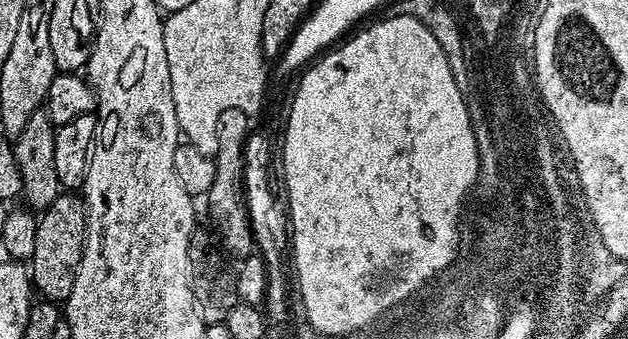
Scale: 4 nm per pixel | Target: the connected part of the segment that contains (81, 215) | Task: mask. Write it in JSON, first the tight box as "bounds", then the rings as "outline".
{"bounds":[30,192,88,302],"outline":[[[61,192],[60,197],[39,214],[36,226],[38,235],[34,235],[34,255],[30,262],[35,292],[50,301],[67,302],[70,291],[74,291],[74,279],[84,254],[84,239],[88,231],[86,206],[79,196]]]}

